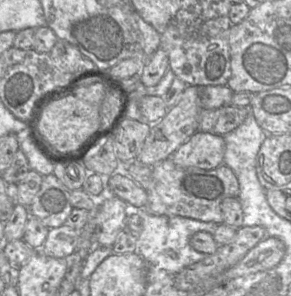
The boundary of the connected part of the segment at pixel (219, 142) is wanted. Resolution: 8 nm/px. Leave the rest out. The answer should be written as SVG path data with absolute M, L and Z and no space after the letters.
M197 131L171 156L178 167L215 169L224 164L225 141L222 135Z

